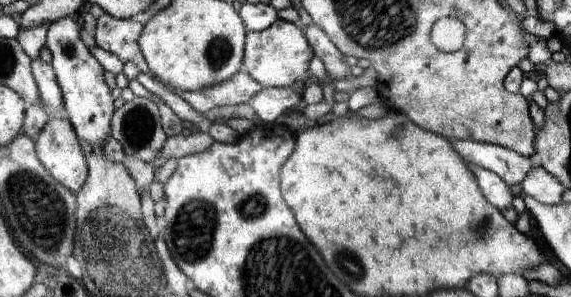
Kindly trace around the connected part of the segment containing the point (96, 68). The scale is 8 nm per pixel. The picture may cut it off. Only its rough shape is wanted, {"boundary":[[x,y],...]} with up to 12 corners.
{"boundary":[[72,17],[45,47],[79,139],[102,150],[112,90]]}

